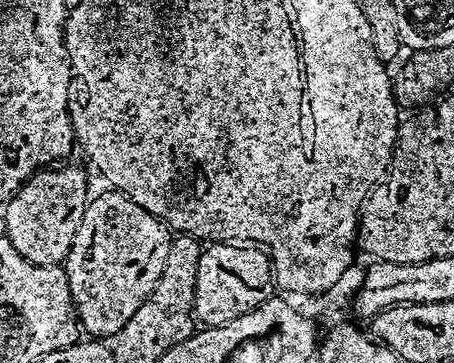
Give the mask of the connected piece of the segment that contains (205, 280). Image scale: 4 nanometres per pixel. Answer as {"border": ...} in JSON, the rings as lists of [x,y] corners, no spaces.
{"border":[[[212,244],[200,255],[192,313],[201,327],[225,326],[273,294],[274,267],[263,249],[252,244]]]}

